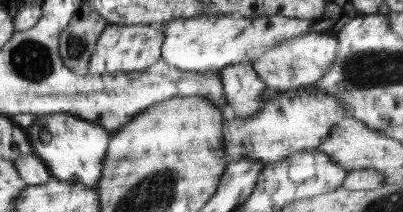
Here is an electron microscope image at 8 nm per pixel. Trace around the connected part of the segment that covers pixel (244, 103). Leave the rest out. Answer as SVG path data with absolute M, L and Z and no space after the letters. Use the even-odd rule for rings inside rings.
M243 62L224 67L219 71L219 79L228 115L249 117L263 105L263 91L267 85L257 76L251 64Z

